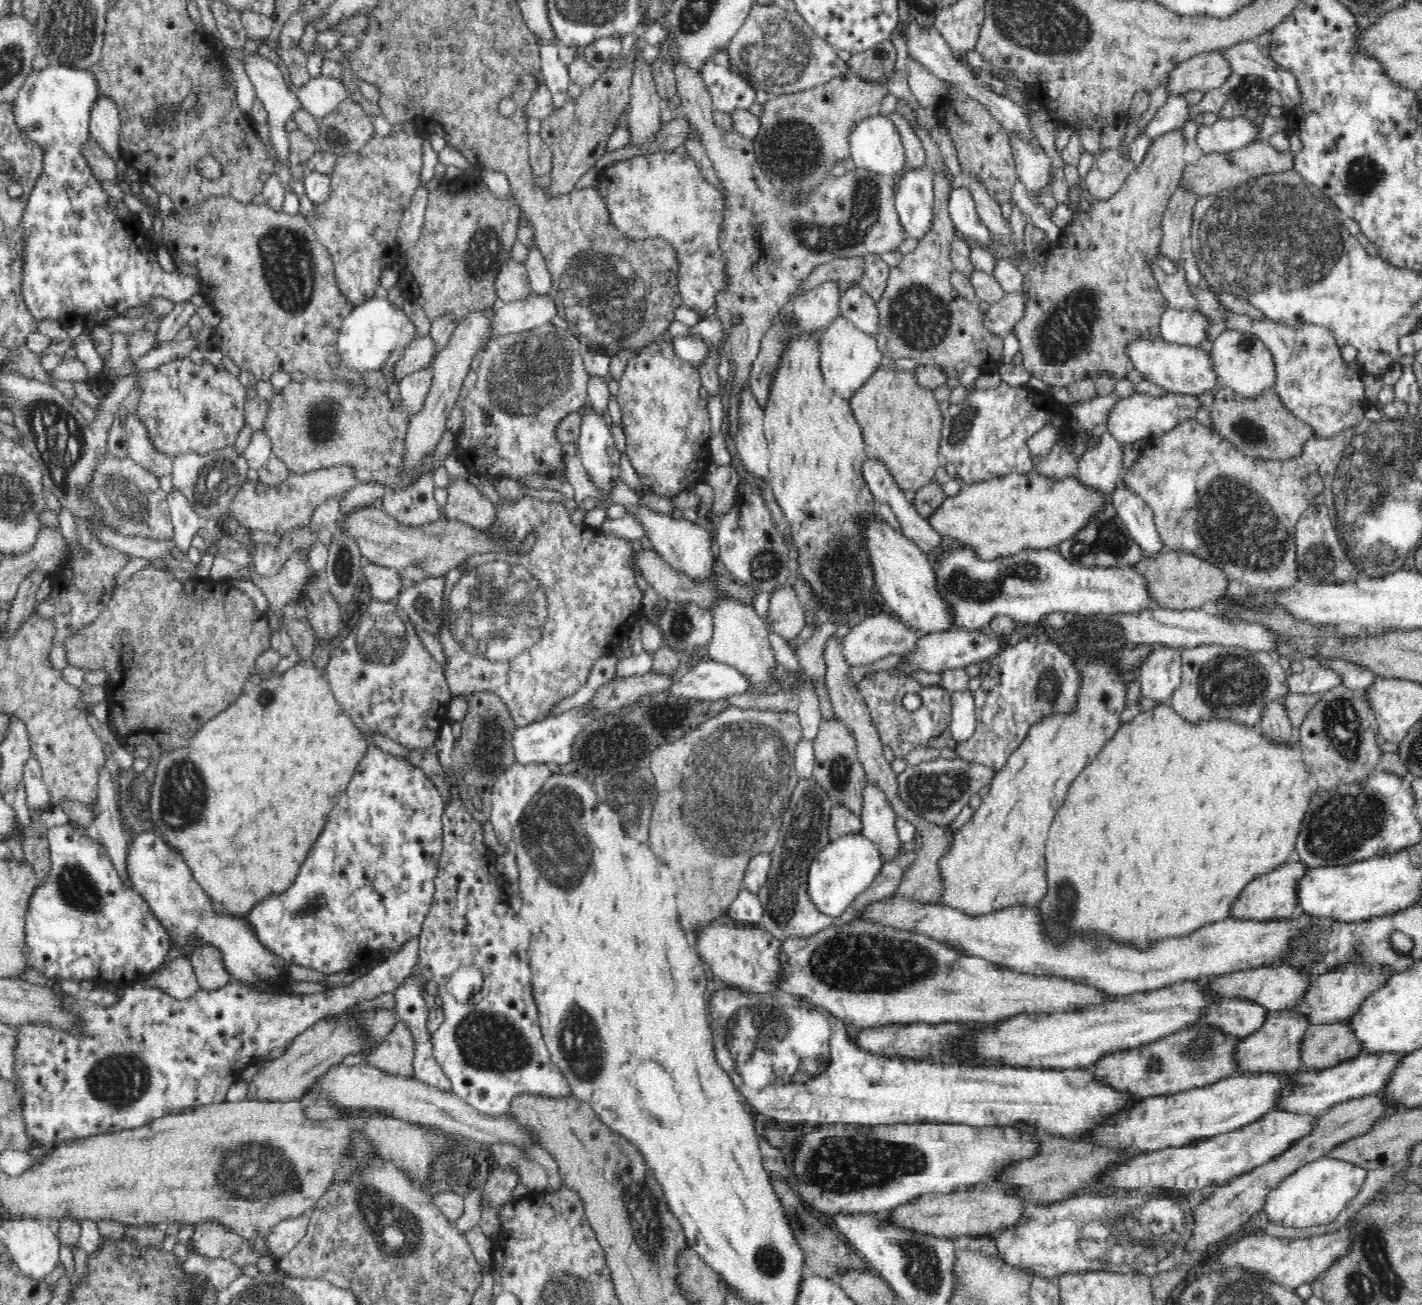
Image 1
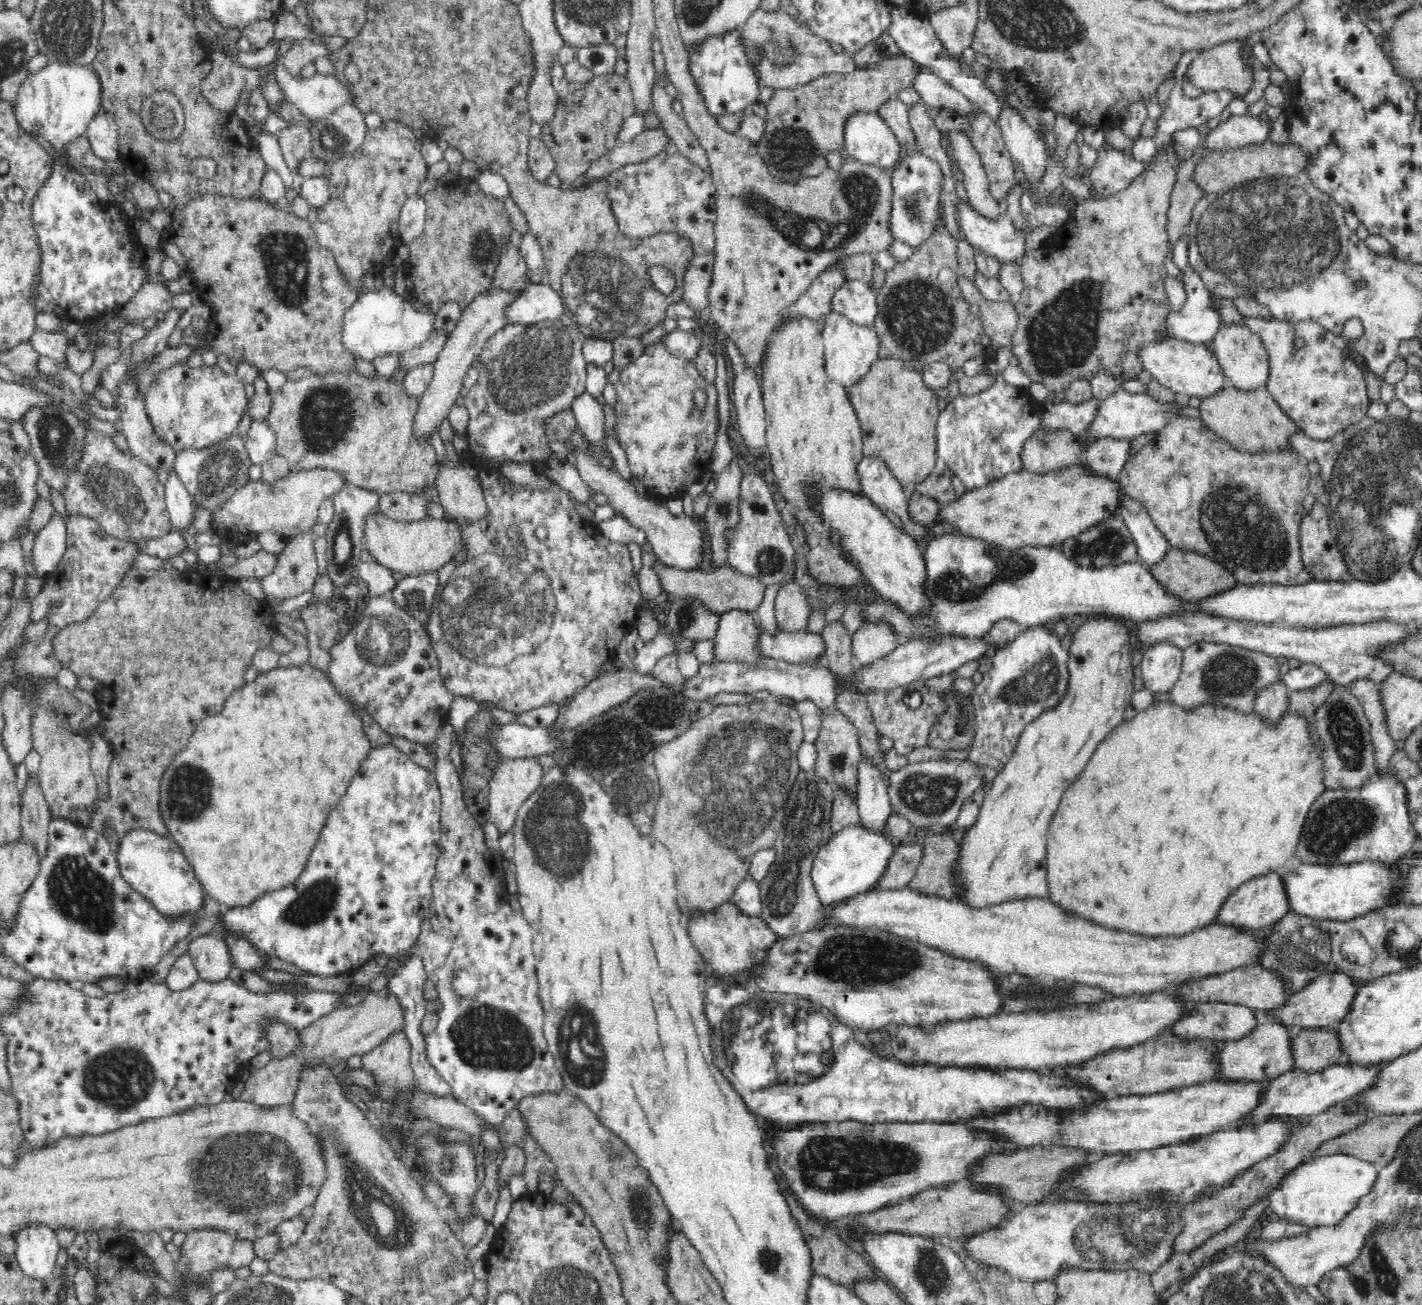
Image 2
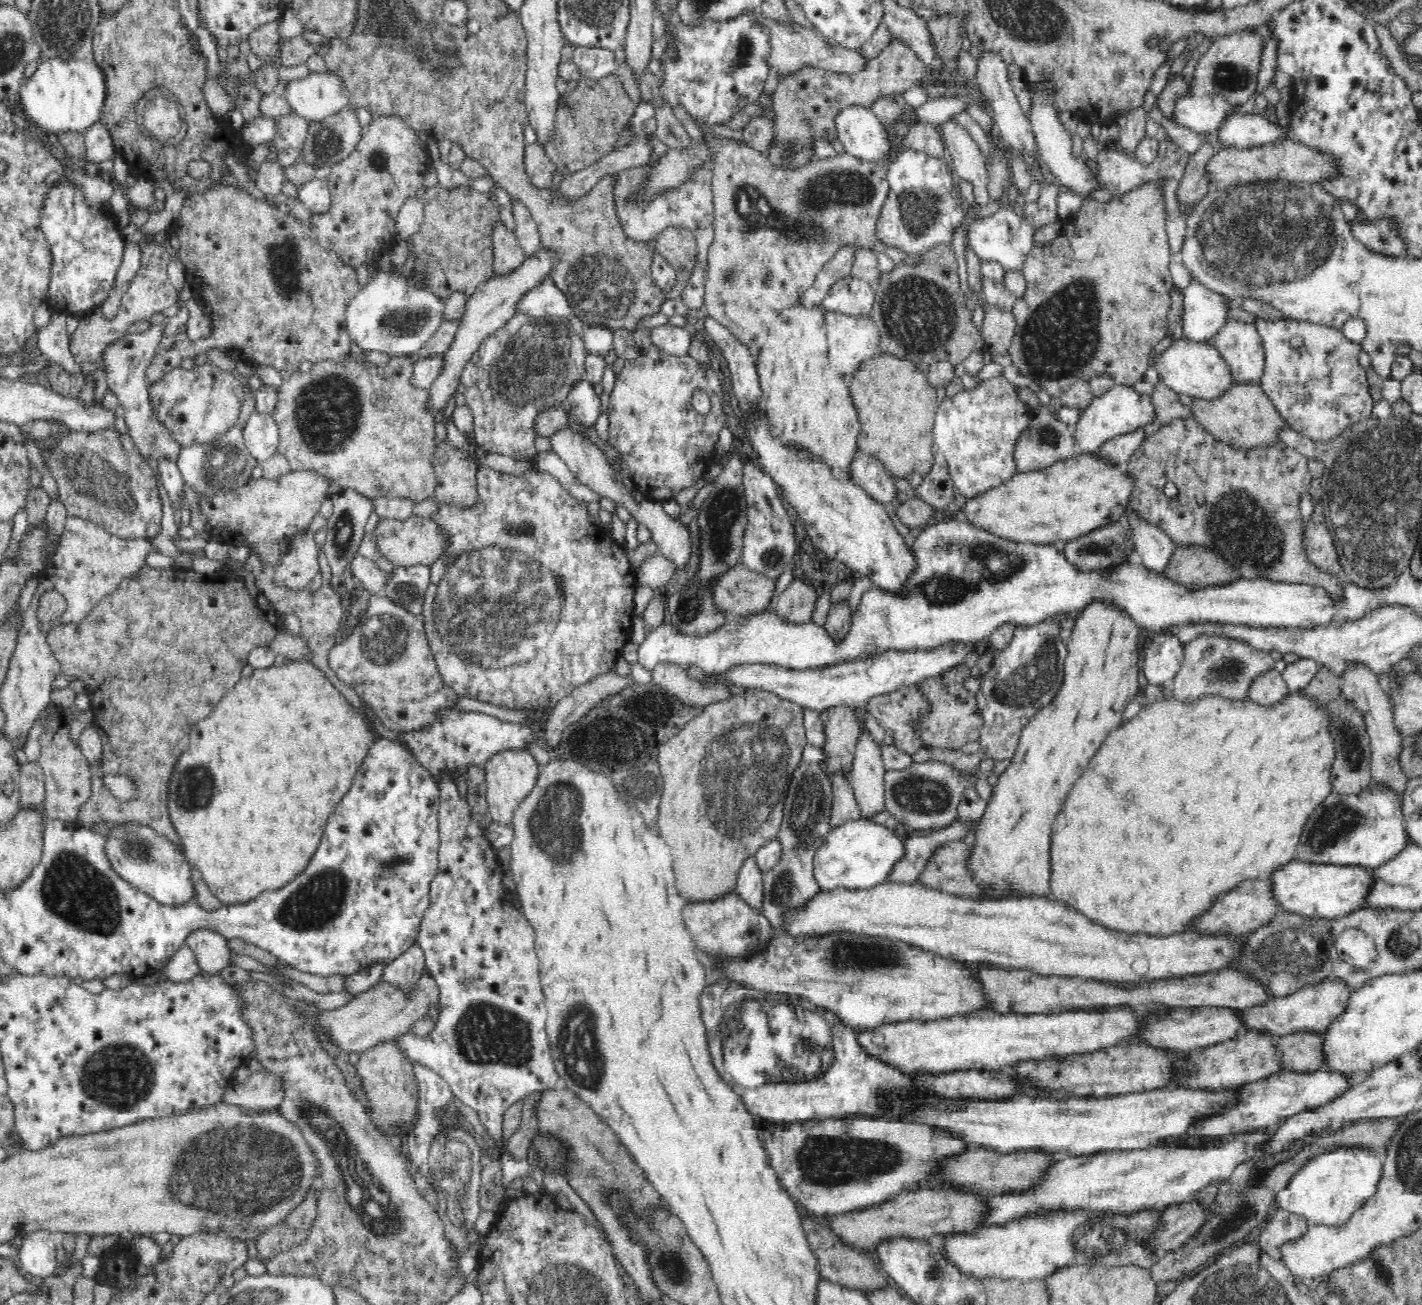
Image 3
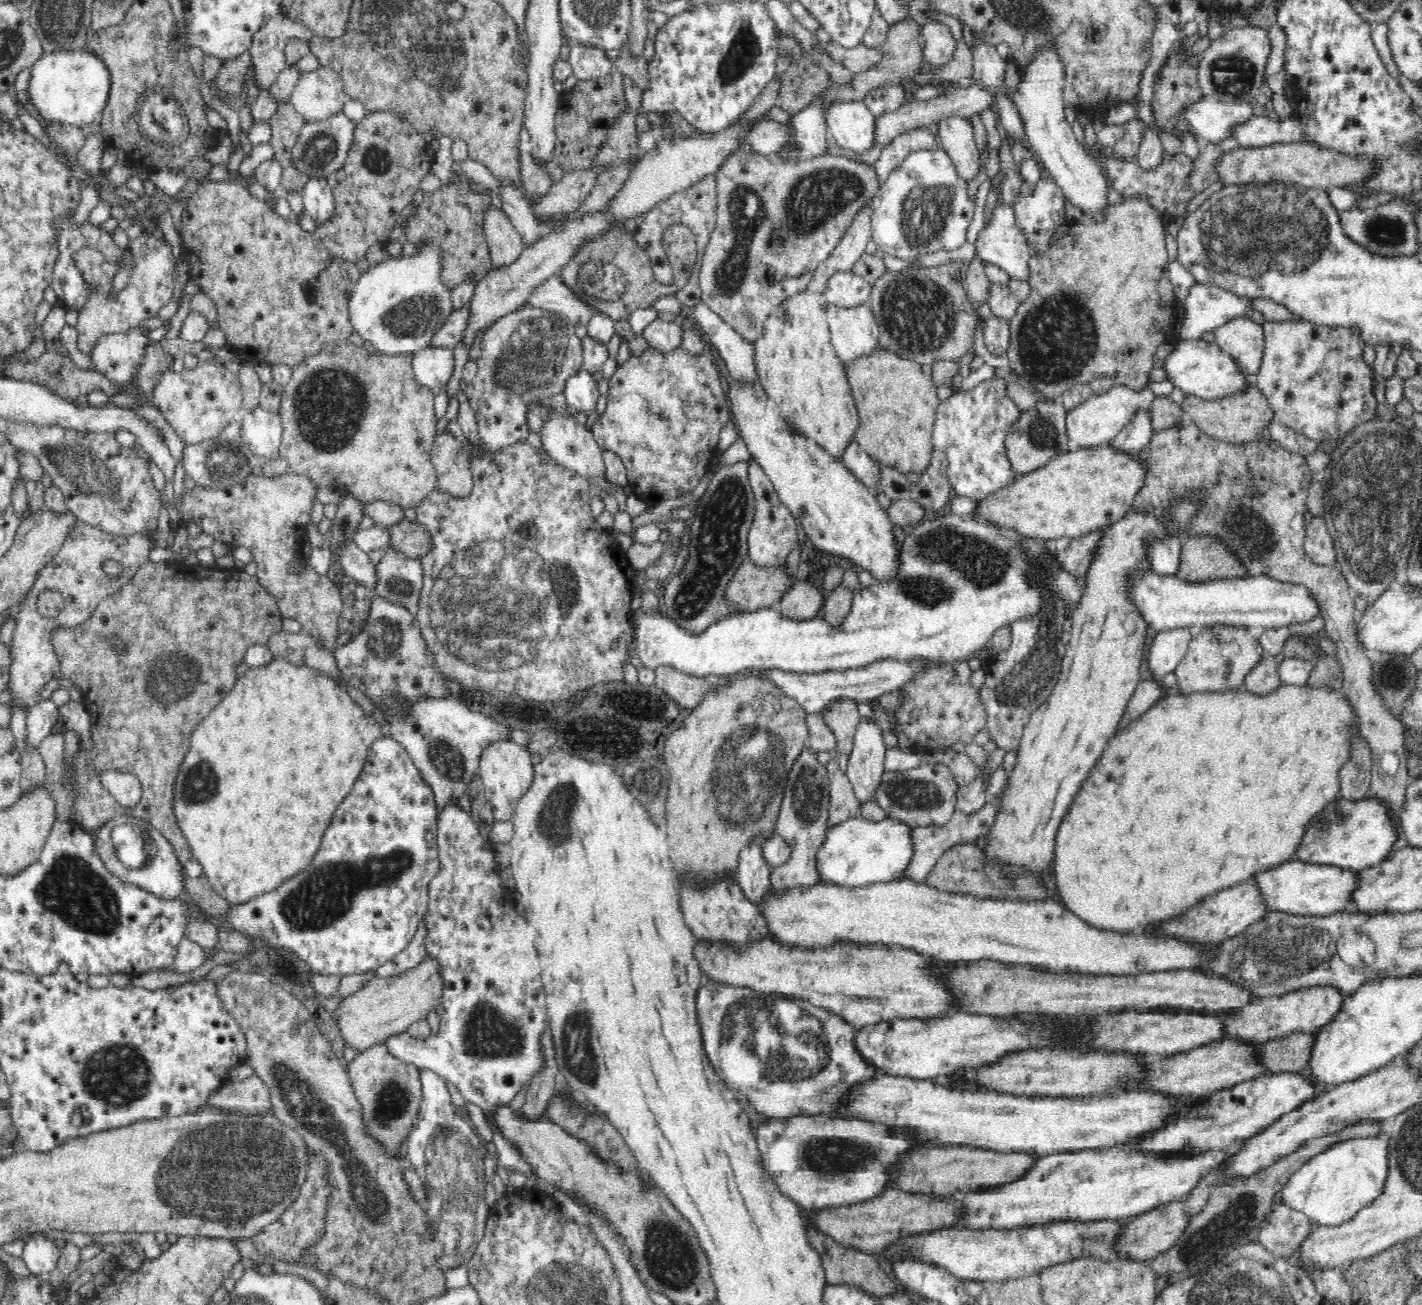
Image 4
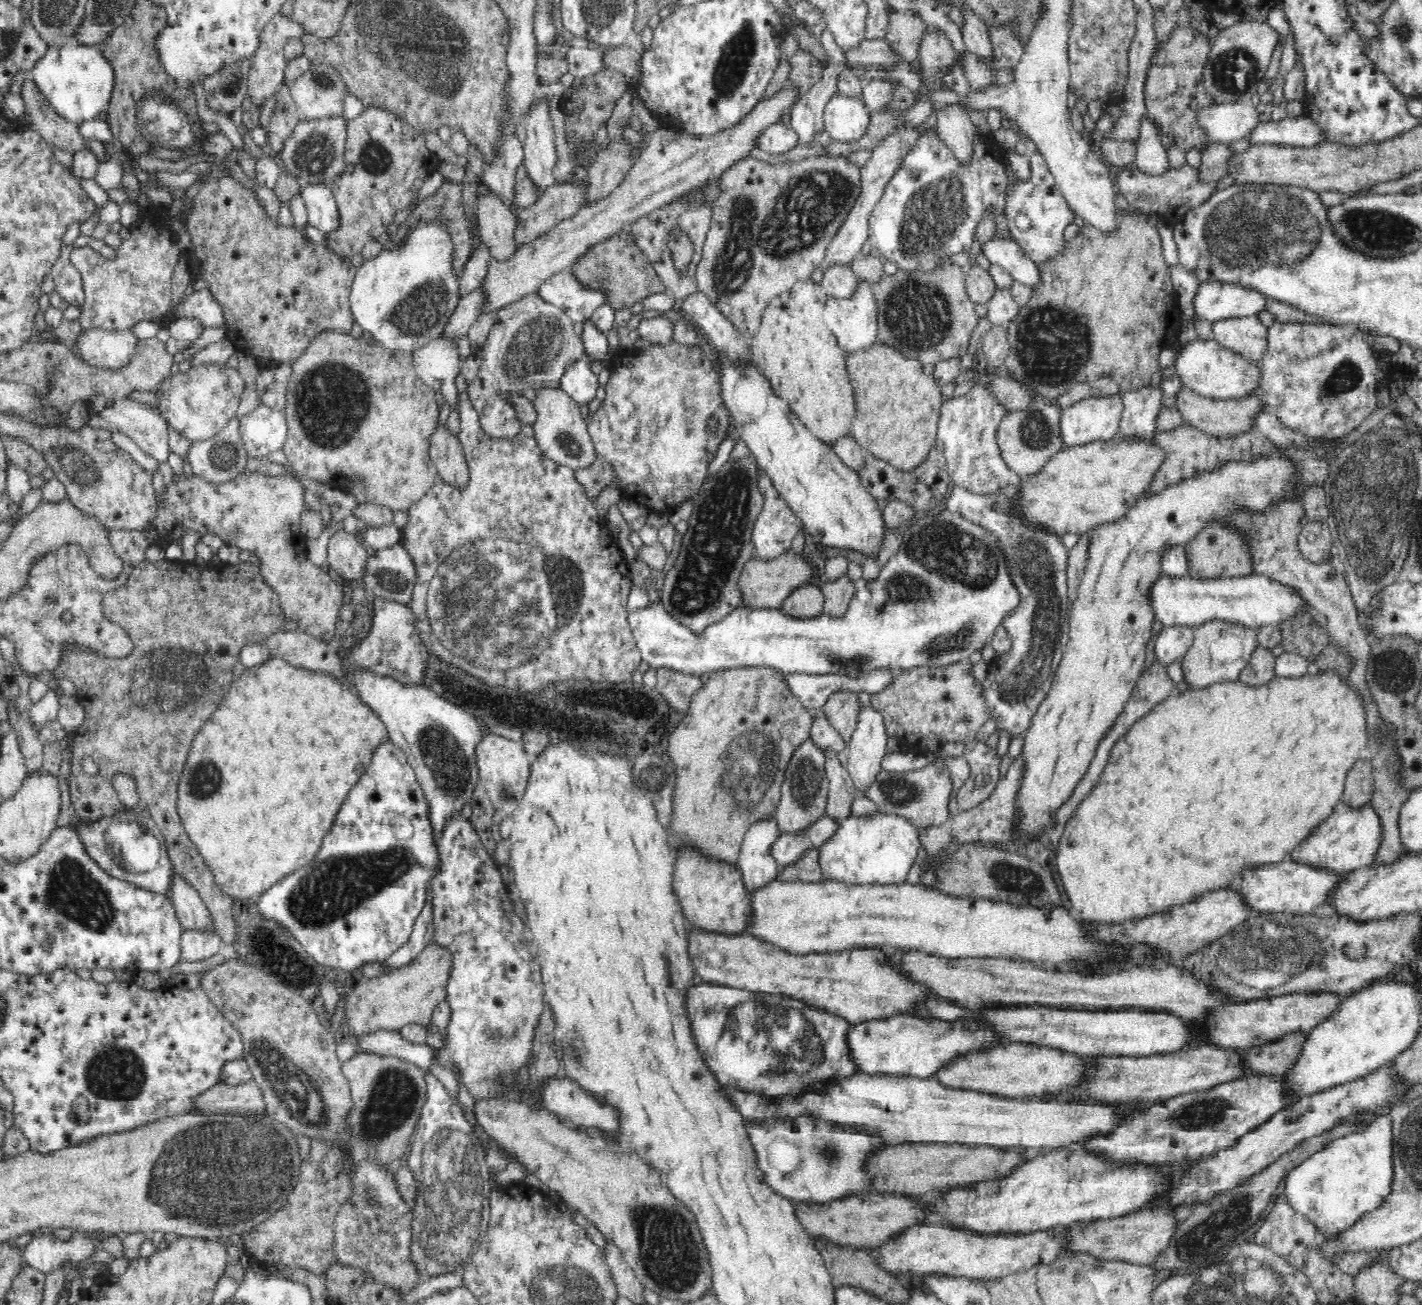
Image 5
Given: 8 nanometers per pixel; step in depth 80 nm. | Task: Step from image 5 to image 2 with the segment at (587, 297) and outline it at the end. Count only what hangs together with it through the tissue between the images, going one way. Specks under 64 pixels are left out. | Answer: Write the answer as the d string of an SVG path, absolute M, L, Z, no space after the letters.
M546 281L528 286L507 309L506 317L510 324L534 324L541 320L558 319L561 324L566 324L566 328L580 331L578 324L565 313L564 300Z

